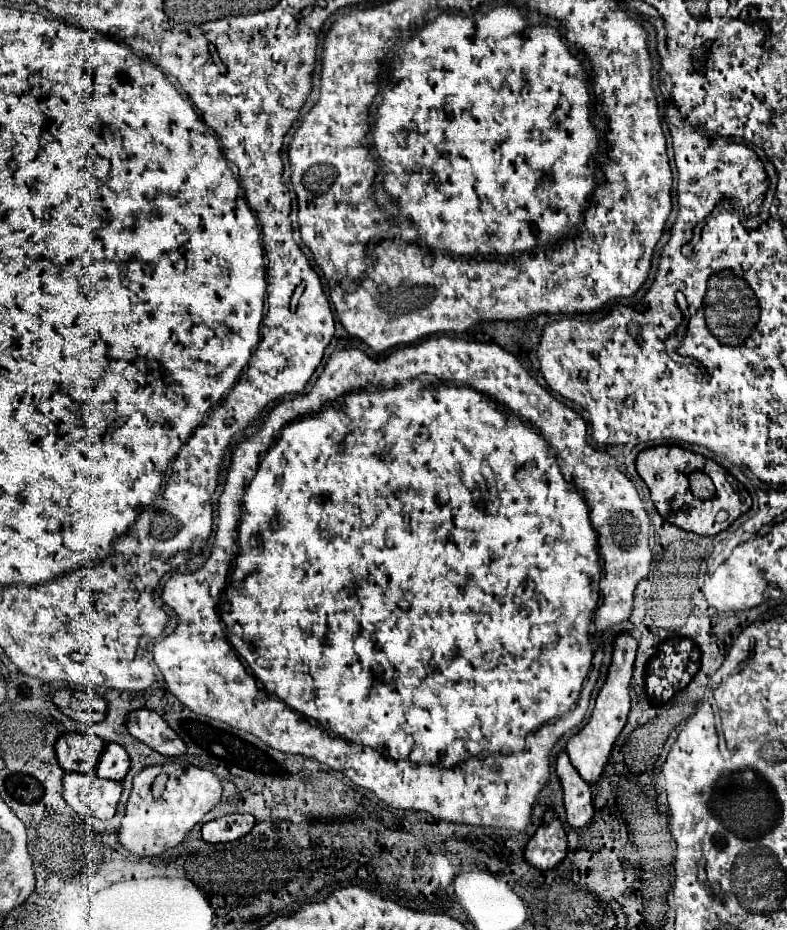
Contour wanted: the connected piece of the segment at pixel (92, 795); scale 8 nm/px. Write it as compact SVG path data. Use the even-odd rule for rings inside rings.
M68 773L64 776L64 800L84 818L108 820L116 814L116 804L122 794L120 782L96 778L96 773Z

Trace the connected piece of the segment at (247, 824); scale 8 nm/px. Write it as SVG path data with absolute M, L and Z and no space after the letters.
M228 814L216 820L210 820L202 826L202 838L210 844L218 842L234 842L246 836L256 824L252 814Z

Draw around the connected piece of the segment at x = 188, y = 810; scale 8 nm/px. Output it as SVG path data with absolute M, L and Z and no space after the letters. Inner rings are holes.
M174 762L164 766L150 766L134 778L134 788L126 802L126 816L118 830L118 840L134 856L140 858L160 856L168 848L174 848L184 842L186 834L204 818L206 812L210 812L218 804L220 794L222 794L222 782L212 770ZM162 772L168 774L166 790L160 798L154 798L150 786L154 778Z

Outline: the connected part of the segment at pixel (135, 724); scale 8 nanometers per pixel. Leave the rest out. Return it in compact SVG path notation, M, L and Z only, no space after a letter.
M134 710L128 716L128 730L134 738L148 744L162 756L182 756L186 750L182 738L152 710Z

